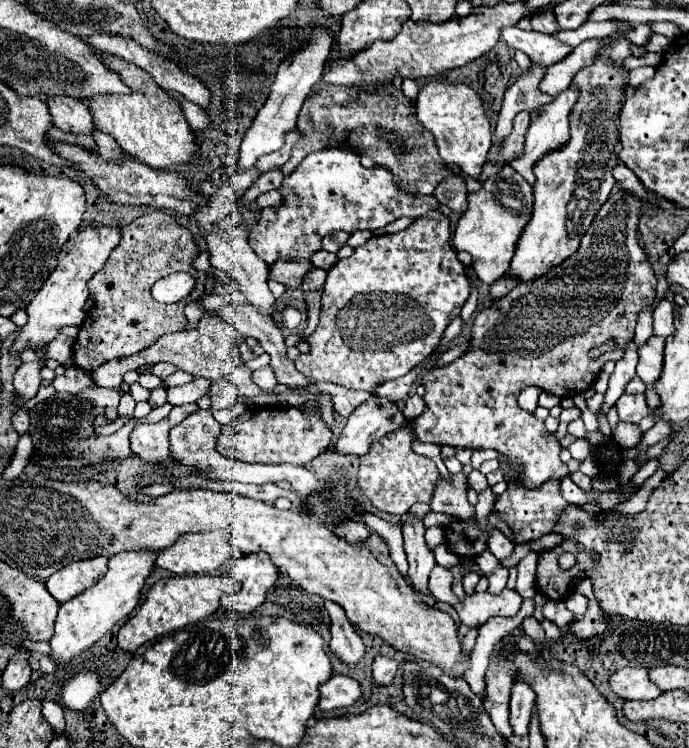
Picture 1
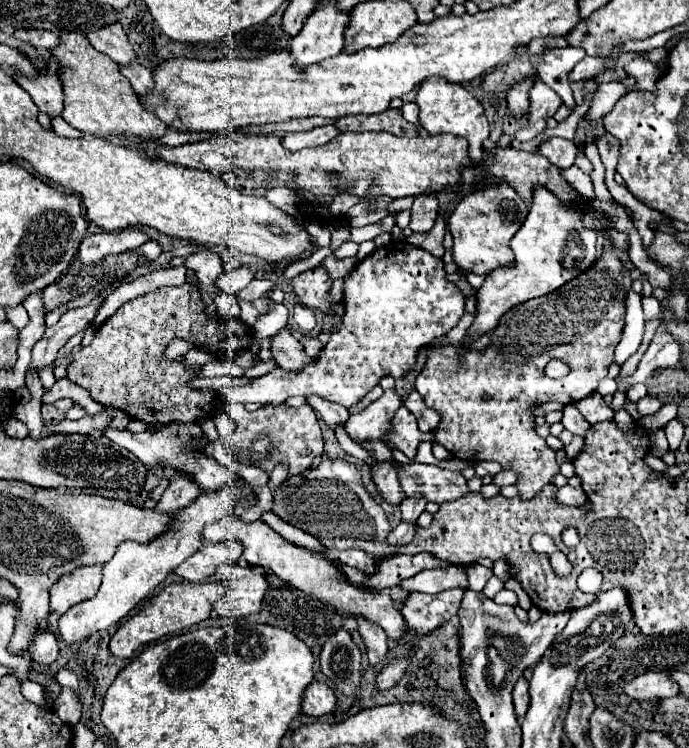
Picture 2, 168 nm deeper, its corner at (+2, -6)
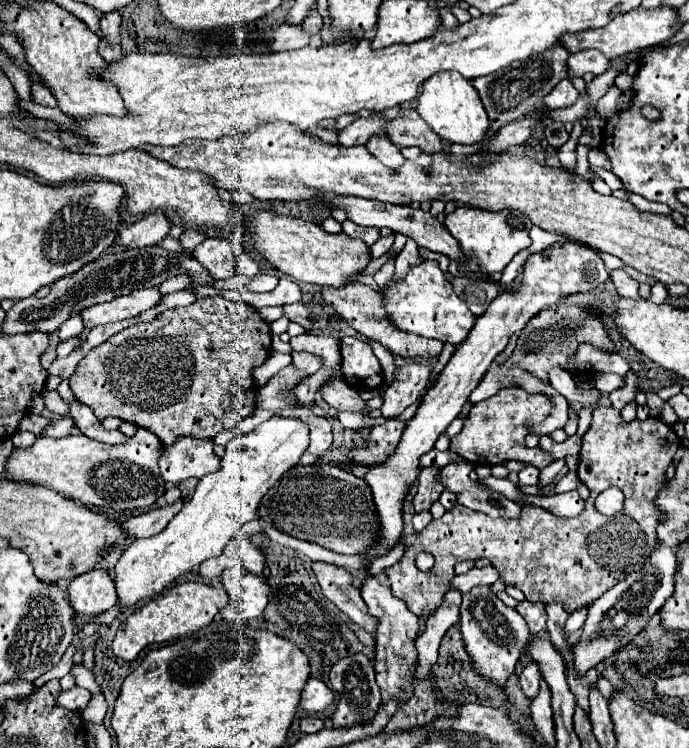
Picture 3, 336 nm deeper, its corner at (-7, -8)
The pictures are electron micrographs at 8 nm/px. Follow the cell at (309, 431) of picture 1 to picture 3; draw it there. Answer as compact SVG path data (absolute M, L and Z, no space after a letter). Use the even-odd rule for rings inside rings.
M298 408L298 410L284 410L284 416L296 416L302 418L310 426L310 446L308 452L322 456L324 450L332 444L332 426L326 418L318 418L312 414L310 408Z

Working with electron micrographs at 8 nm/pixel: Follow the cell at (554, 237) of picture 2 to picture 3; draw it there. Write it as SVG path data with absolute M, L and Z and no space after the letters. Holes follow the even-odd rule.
M570 240L558 242L540 254L532 254L522 268L522 274L518 278L518 286L512 292L500 294L488 306L488 310L480 318L476 318L476 324L470 330L468 338L454 350L450 362L438 374L438 380L434 382L434 386L422 396L418 410L416 410L414 418L406 424L404 434L402 434L392 458L370 468L368 474L364 476L366 484L372 490L372 498L374 498L376 510L378 510L378 518L380 518L380 540L376 540L376 544L372 546L372 552L362 554L366 568L368 568L368 560L374 560L376 556L388 554L402 538L402 528L404 528L402 504L404 504L404 498L406 498L410 486L418 478L420 458L434 448L438 436L460 414L462 406L468 402L470 392L478 386L478 382L482 380L482 376L490 368L492 360L506 348L508 338L512 334L520 332L528 324L528 320L532 316L536 316L538 312L542 312L544 308L558 306L558 302L564 296L570 296L576 292L588 292L608 280L610 280L610 274L606 272L604 262L600 260L600 256L592 248L580 246L578 242L570 242Z

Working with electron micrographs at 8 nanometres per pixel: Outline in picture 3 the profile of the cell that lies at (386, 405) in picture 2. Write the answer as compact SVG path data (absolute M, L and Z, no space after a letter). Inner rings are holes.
M418 362L406 364L402 368L396 368L394 382L384 392L382 416L384 418L400 416L408 406L416 404L422 390L430 382L430 372L432 370L428 366L422 366Z

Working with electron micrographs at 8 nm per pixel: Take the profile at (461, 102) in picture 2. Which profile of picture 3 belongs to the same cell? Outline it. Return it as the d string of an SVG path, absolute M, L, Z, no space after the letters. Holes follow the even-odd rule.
M440 72L432 78L428 78L424 84L422 84L422 94L418 96L418 114L422 116L422 120L444 140L452 142L452 144L476 144L484 138L486 130L488 130L488 116L486 116L486 110L478 98L478 92L476 88L464 80L464 76L460 76L458 72Z

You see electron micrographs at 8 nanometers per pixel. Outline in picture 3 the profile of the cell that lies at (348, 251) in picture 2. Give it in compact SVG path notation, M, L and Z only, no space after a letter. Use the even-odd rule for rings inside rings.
M395 234L392 236L388 236L388 238L380 238L370 250L372 250L372 256L376 256L376 258L380 258L380 256L384 256L390 248L392 248L392 244L394 244Z

